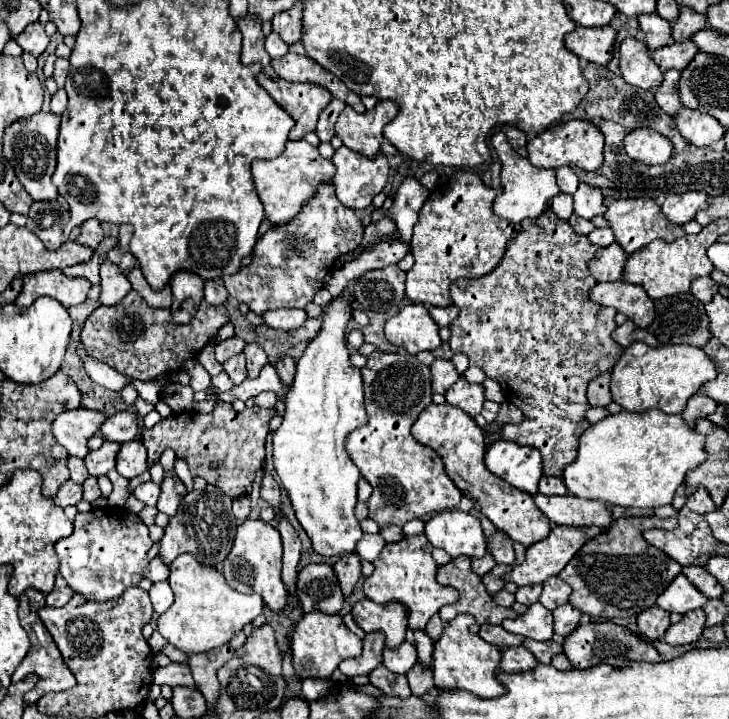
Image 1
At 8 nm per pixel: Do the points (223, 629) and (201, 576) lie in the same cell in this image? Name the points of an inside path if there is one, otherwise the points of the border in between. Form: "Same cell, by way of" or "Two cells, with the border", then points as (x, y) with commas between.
Same cell, by way of (221, 600)

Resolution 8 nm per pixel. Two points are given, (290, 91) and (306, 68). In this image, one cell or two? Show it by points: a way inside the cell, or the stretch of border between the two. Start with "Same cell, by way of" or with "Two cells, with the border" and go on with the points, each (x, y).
Two cells, with the border (279, 79), (288, 80), (288, 82), (314, 83), (320, 86), (324, 86), (324, 88), (328, 89), (329, 93), (332, 94), (333, 99)

